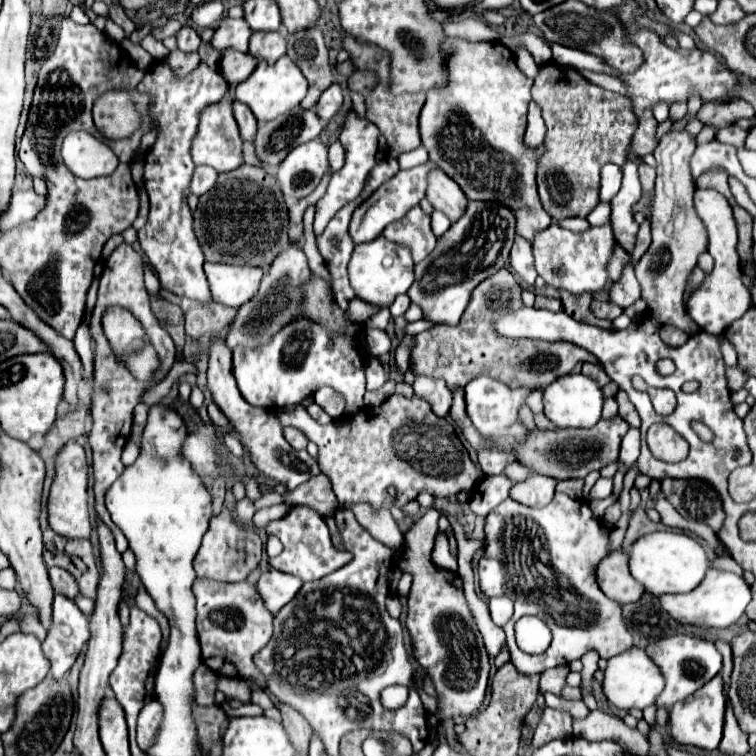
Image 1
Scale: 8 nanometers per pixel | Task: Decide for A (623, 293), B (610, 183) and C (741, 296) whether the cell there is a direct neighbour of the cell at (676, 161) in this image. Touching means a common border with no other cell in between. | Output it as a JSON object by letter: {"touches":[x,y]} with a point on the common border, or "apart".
{"A":{"touches":[637,280]},"B":"apart","C":{"touches":[701,219]}}

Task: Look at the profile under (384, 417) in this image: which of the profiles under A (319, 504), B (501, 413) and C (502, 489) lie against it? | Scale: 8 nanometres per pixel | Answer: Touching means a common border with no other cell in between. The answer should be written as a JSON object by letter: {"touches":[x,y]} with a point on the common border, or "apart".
{"A":{"touches":[332,487]},"B":{"touches":[481,470]},"C":{"touches":[477,484]}}

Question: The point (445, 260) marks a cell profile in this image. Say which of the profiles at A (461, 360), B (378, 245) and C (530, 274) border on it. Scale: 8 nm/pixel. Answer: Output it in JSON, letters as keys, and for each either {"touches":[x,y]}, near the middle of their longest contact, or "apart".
{"A":{"touches":[468,300]},"B":{"touches":[413,280]},"C":{"touches":[510,249]}}

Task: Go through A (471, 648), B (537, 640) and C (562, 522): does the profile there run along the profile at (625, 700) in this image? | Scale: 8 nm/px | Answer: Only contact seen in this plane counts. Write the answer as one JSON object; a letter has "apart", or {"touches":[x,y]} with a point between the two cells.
{"A":"apart","B":"apart","C":{"touches":[619,654]}}

